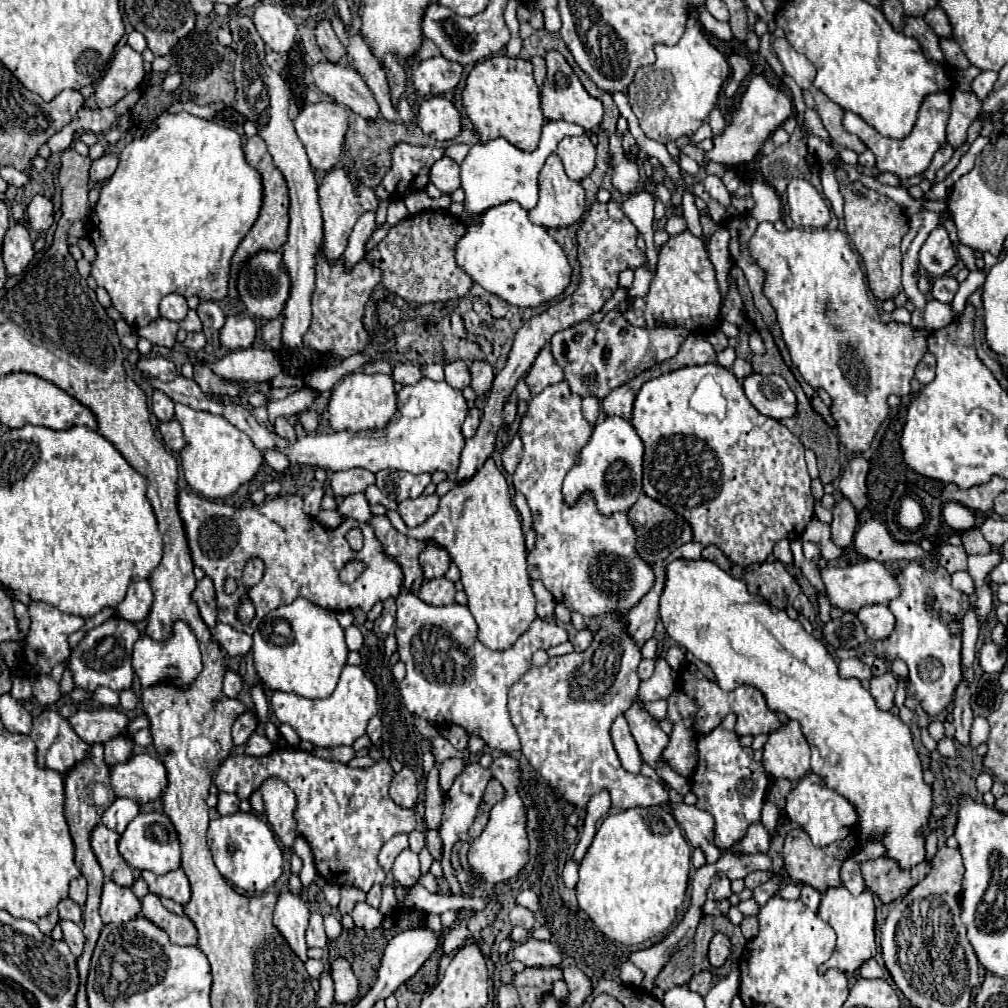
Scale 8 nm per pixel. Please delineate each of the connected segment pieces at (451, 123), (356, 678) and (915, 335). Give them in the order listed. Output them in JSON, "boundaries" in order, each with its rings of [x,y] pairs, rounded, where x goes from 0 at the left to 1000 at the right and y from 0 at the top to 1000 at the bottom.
{"boundaries":[[[[439,95],[420,99],[414,111],[414,125],[420,133],[430,135],[434,141],[443,141],[455,135],[457,115],[453,107]]],[[[342,661],[336,673],[332,687],[322,694],[307,694],[295,688],[273,687],[269,692],[271,706],[277,716],[291,720],[299,734],[309,736],[316,742],[332,742],[332,740],[348,740],[356,730],[362,728],[364,716],[374,708],[374,683],[362,671],[356,661]]],[[[755,220],[743,240],[743,248],[751,262],[761,270],[759,294],[765,298],[771,310],[771,319],[787,361],[793,365],[801,381],[807,385],[814,383],[824,393],[824,411],[830,417],[832,438],[844,448],[862,446],[868,429],[882,411],[880,395],[884,391],[904,389],[902,379],[908,363],[920,349],[922,327],[892,319],[874,321],[872,310],[862,298],[852,256],[844,248],[840,232],[834,228],[785,226],[781,230],[771,230],[767,220]]]]}

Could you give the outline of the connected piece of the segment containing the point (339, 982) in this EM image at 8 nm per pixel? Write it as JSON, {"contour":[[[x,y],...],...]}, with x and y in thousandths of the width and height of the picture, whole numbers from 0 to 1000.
{"contour":[[[332,950],[328,956],[328,970],[332,976],[332,994],[346,996],[354,990],[356,974],[348,962],[348,956],[342,950]]]}

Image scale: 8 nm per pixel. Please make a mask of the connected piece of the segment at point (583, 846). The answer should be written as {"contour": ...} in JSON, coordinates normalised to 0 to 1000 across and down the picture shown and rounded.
{"contour":[[[602,784],[590,788],[590,790],[584,794],[584,798],[582,798],[582,810],[580,810],[580,823],[578,823],[578,829],[576,829],[572,841],[570,841],[570,845],[568,845],[568,849],[566,849],[572,857],[578,853],[578,849],[580,849],[580,845],[582,845],[582,841],[584,841],[588,829],[590,829],[590,815],[592,815],[594,812],[602,810],[604,802],[606,802],[606,790],[604,790]]]}

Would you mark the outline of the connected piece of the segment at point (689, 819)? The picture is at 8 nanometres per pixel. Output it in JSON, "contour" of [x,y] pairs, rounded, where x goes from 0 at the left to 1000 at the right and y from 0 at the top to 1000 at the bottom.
{"contour":[[[666,794],[662,796],[670,813],[674,815],[674,819],[680,823],[682,833],[686,835],[688,841],[695,841],[701,849],[701,855],[711,855],[715,849],[715,843],[707,837],[707,810],[703,810],[703,806],[693,804],[691,800],[684,800],[680,796],[672,796],[668,798]]]}

